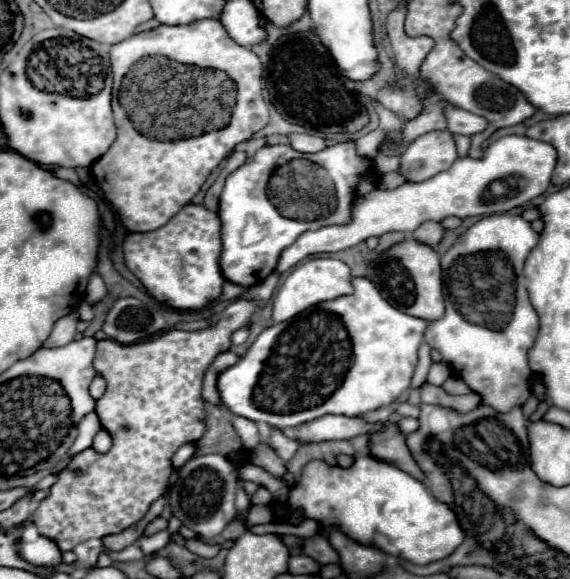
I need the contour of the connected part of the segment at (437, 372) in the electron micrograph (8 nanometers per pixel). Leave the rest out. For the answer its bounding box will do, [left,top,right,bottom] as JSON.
[425,362,451,386]

